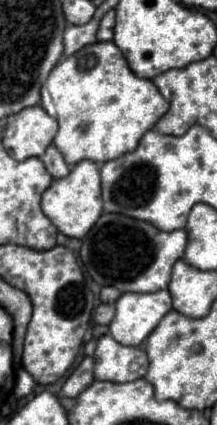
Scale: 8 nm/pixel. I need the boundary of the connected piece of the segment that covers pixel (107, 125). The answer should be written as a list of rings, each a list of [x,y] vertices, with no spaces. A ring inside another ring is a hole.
[[[93,43],[71,57],[65,57],[53,67],[47,81],[41,87],[41,105],[43,109],[59,121],[59,131],[55,135],[55,145],[69,165],[75,165],[83,159],[105,163],[113,161],[129,151],[133,151],[141,137],[157,125],[157,121],[167,113],[169,103],[163,99],[159,89],[149,79],[139,79],[127,65],[123,53],[115,43]]]

